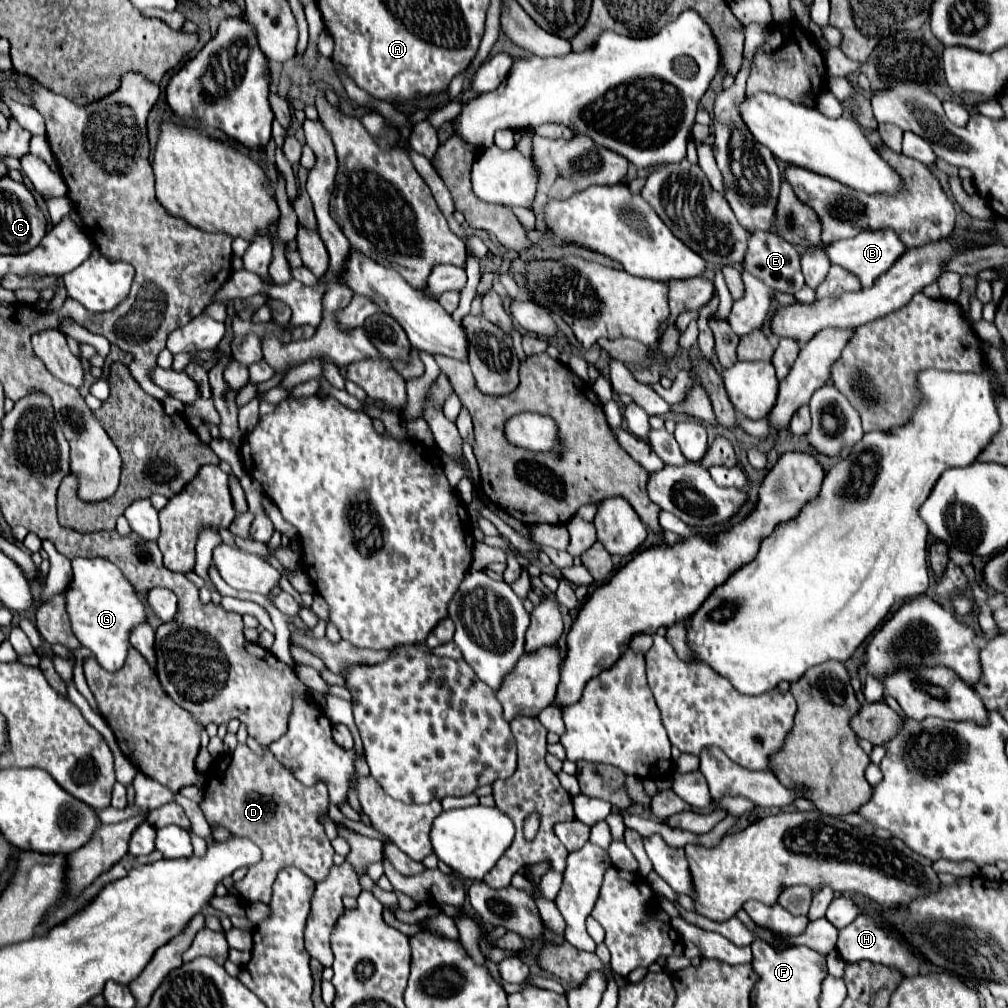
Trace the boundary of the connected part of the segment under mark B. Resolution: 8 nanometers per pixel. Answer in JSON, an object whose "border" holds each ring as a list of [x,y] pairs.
{"border":[[[886,228],[886,230],[878,230],[878,232],[868,230],[868,232],[862,232],[854,238],[836,240],[830,246],[826,246],[824,250],[826,250],[826,256],[832,264],[842,266],[844,270],[850,270],[850,274],[858,276],[858,280],[864,288],[864,286],[872,286],[872,282],[874,282],[874,278],[878,278],[878,274],[886,274],[886,270],[904,254],[906,246],[898,240],[894,230]]]}

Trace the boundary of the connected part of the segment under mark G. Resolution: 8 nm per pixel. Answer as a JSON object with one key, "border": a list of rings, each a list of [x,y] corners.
{"border":[[[74,558],[72,560],[74,578],[66,590],[66,610],[70,614],[72,630],[76,638],[86,646],[102,668],[114,672],[122,668],[130,642],[130,630],[144,622],[144,606],[138,600],[134,588],[122,572],[104,558]]]}

